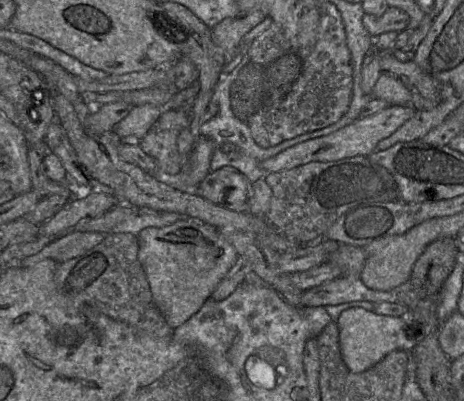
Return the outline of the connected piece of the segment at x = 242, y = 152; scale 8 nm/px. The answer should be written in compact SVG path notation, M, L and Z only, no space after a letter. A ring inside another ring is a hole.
M238 64L231 72L227 74L222 74L221 78L218 80L212 95L212 101L216 103L219 107L218 113L204 121L200 126L200 136L204 136L210 139L215 146L214 153L210 161L210 171L216 171L225 166L232 166L238 169L241 173L246 175L248 179L254 183L261 177L264 177L267 173L260 167L260 163L268 158L271 158L280 152L294 146L295 144L301 143L303 141L328 135L335 132L343 127L337 129L337 125L318 129L318 131L309 133L289 141L283 141L276 146L263 148L259 146L253 139L250 127L247 123L241 121L235 116L232 110L231 104L231 91L232 84L235 82L239 72L246 64ZM230 143L235 146L235 151L223 152L222 145Z

